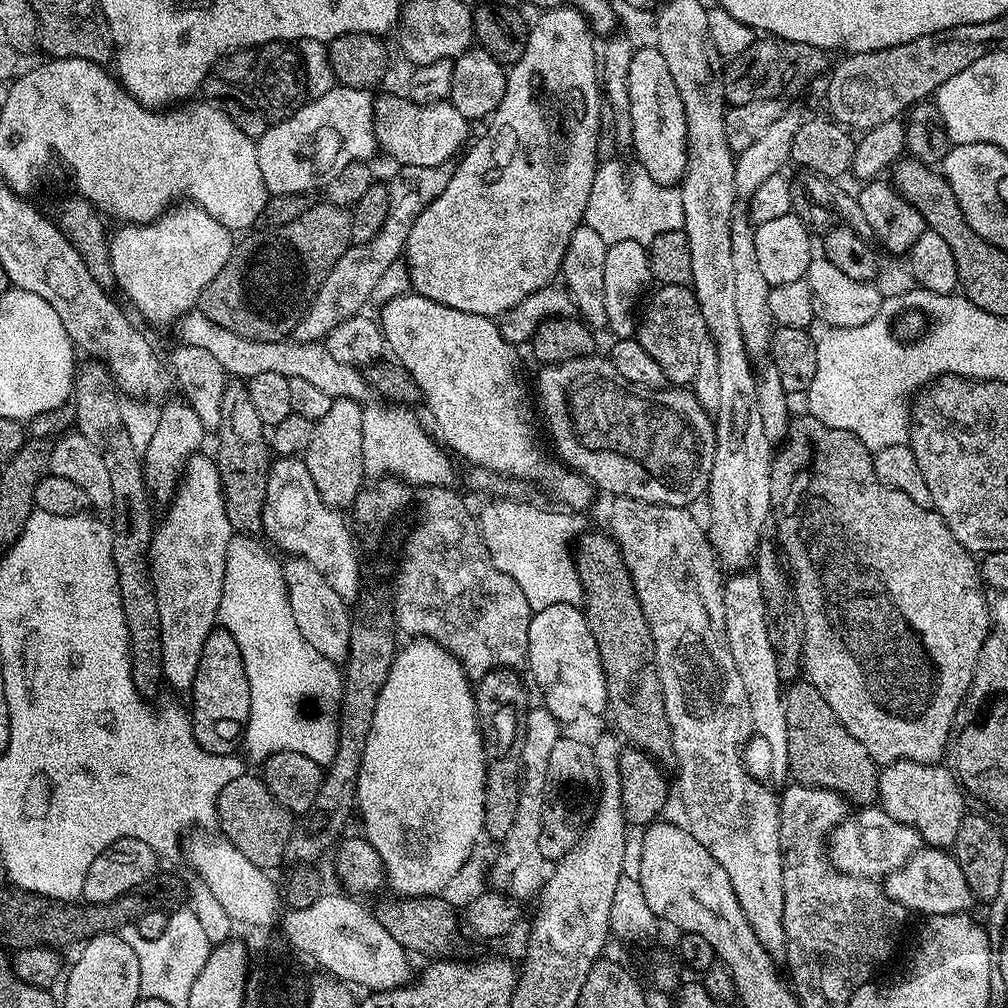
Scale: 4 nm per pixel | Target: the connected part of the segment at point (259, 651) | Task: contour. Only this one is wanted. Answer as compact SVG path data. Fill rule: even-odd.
M233 535L226 554L218 617L242 650L250 682L250 714L242 744L257 762L275 752L297 752L328 766L338 750L342 672L318 650L309 648L297 633L283 583L264 584L264 548L258 540Z

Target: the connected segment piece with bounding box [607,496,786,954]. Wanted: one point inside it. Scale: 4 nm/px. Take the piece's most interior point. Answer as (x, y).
(674, 570)

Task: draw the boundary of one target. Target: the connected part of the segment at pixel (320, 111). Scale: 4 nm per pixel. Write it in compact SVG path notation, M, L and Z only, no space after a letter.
M334 90L327 98L305 103L304 107L296 111L294 115L273 123L256 141L258 170L262 170L262 178L269 193L302 192L308 194L313 191L311 188L319 189L336 173L346 170L346 166L371 161L371 156L377 155L378 152L373 123L373 97L360 90Z

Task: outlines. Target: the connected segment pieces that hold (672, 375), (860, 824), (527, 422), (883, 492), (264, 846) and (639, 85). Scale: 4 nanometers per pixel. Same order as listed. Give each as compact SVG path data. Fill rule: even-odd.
M666 284L655 289L652 297L647 297L638 323L634 329L634 338L658 362L665 381L672 386L688 386L693 383L698 365L698 350L706 343L706 333L702 322L702 310L691 287Z
M864 806L853 811L841 820L837 827L831 829L831 836L832 844L830 840L826 852L833 868L846 873L847 876L865 878L883 878L891 872L898 871L922 844L916 831L890 818L890 814L886 814L879 806Z
M407 294L394 298L392 301L386 302L379 309L380 316L378 315L378 323L380 330L384 334L384 343L387 351L409 371L412 380L417 383L420 388L421 397L427 402L428 408L432 411L432 420L436 423L436 428L440 431L439 439L443 441L445 447L462 456L466 461L472 463L473 467L486 469L488 472L493 472L496 475L501 475L505 478L514 480L526 480L528 482L536 482L540 486L544 486L551 494L560 502L563 507L566 507L572 512L584 512L593 500L594 494L596 495L595 487L579 473L568 469L563 463L554 459L551 455L546 456L544 453L536 449L536 428L532 425L532 412L534 416L534 404L530 399L530 392L524 389L524 380L520 377L520 372L516 369L516 352L517 349L509 344L503 334L500 333L500 327L497 321L491 316L479 316L478 314L470 314L462 310L454 310L450 306L442 306L438 302L434 302L425 296L418 296L415 294Z
M811 414L803 415L804 416L797 415L792 423L789 424L788 435L784 437L782 443L779 445L778 451L775 453L772 461L772 477L770 478L772 511L770 513L770 520L771 523L776 523L776 540L780 543L781 550L784 551L782 560L786 565L787 575L790 577L790 596L791 599L792 596L796 599L796 608L800 611L800 632L804 635L800 640L800 660L804 663L805 674L808 675L805 676L807 683L812 684L814 690L818 690L818 694L822 694L822 698L826 698L826 706L830 706L830 710L834 710L834 714L840 719L840 724L846 726L846 730L850 730L850 734L854 734L854 738L858 738L858 742L862 742L862 746L866 746L870 758L876 761L877 765L893 764L896 760L909 760L910 762L918 762L919 764L941 763L941 761L945 759L948 750L950 737L952 736L952 724L956 721L956 711L960 709L960 704L964 700L964 696L968 692L968 687L972 681L974 666L978 662L978 654L982 650L982 642L984 642L990 634L990 600L989 597L984 597L985 589L982 587L977 561L974 559L973 553L964 549L962 542L958 542L958 538L954 538L954 534L946 526L946 522L937 512L918 506L918 502L914 502L914 498L906 498L906 494L902 494L902 490L887 488L882 481L877 480L874 474L874 466L872 465L873 453L862 441L854 438L854 434L850 434L846 430L834 430L830 426L818 422L818 418L814 418Z
M245 774L226 782L216 803L216 824L223 839L231 841L254 866L273 870L285 863L284 851L292 833L293 817L274 798L259 775Z
M633 62L628 75L628 89L632 119L631 147L636 148L639 167L660 184L679 185L688 165L688 131L682 98L678 98L678 86L674 86L670 70L659 62Z

